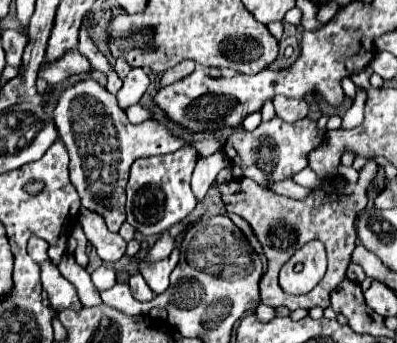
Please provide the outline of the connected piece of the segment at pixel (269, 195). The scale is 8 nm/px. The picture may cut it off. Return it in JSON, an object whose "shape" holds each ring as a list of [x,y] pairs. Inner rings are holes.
{"shape":[[[368,160],[366,166],[358,172],[358,182],[346,182],[344,188],[340,184],[340,176],[332,176],[326,178],[322,182],[320,188],[312,188],[310,194],[302,200],[294,200],[294,198],[286,198],[286,196],[278,196],[272,190],[256,184],[254,180],[232,180],[226,184],[218,184],[218,192],[224,200],[224,206],[228,212],[242,216],[250,228],[254,230],[254,236],[258,238],[258,242],[262,244],[262,250],[266,254],[268,260],[268,270],[264,272],[262,280],[260,280],[260,300],[266,306],[288,306],[290,310],[296,308],[314,308],[314,306],[322,306],[328,308],[330,306],[330,292],[334,292],[334,288],[338,288],[338,284],[344,280],[346,268],[350,264],[350,256],[354,250],[354,242],[356,242],[356,230],[354,230],[354,220],[358,216],[360,210],[366,208],[368,204],[368,186],[374,180],[378,172],[378,164]],[[310,240],[320,240],[326,246],[328,252],[328,260],[330,266],[326,270],[326,276],[322,278],[322,284],[328,284],[328,288],[324,288],[322,284],[318,284],[316,288],[312,288],[308,294],[304,296],[292,296],[286,294],[280,284],[278,284],[278,272],[280,268],[292,258],[292,254],[302,248],[306,242]]]}

